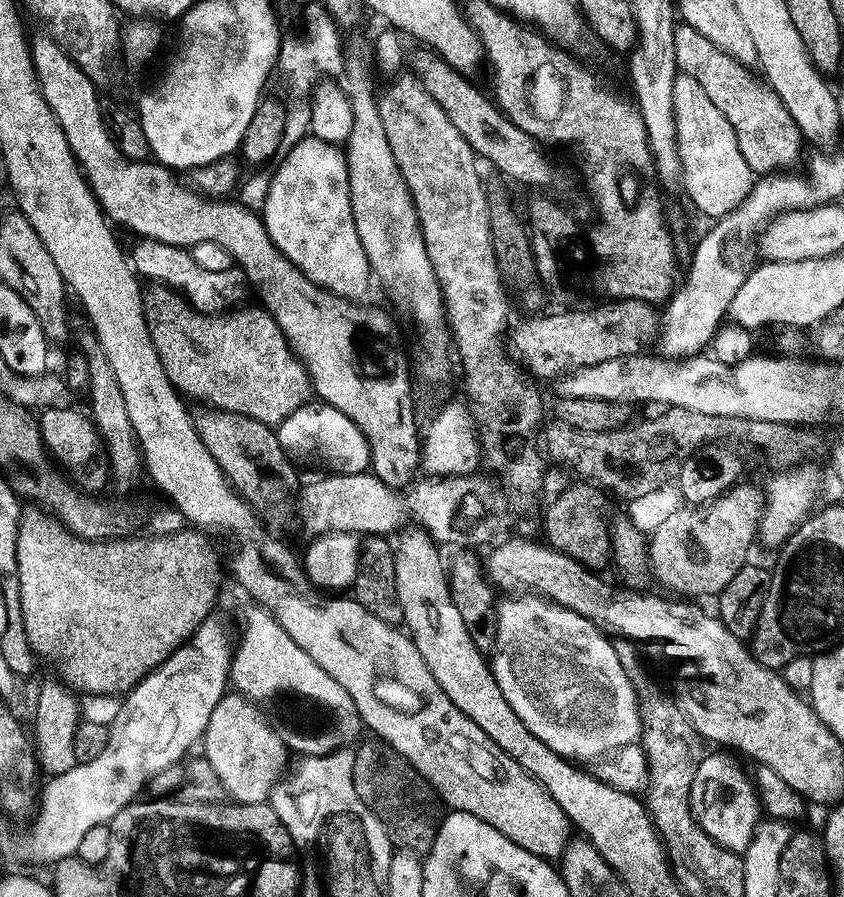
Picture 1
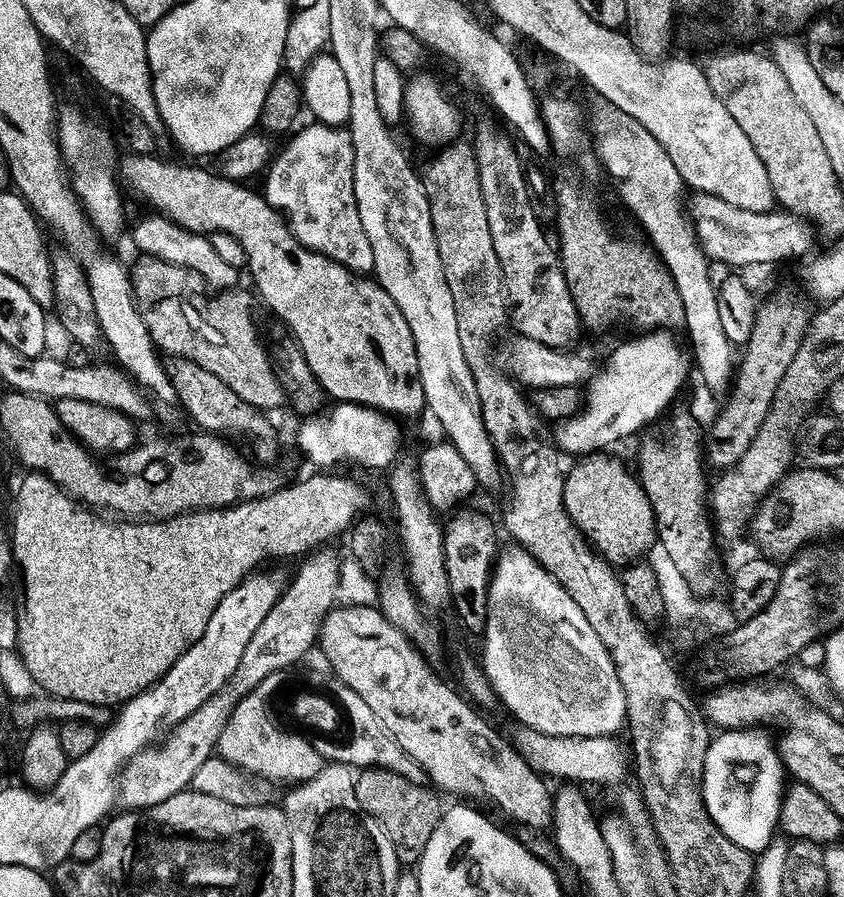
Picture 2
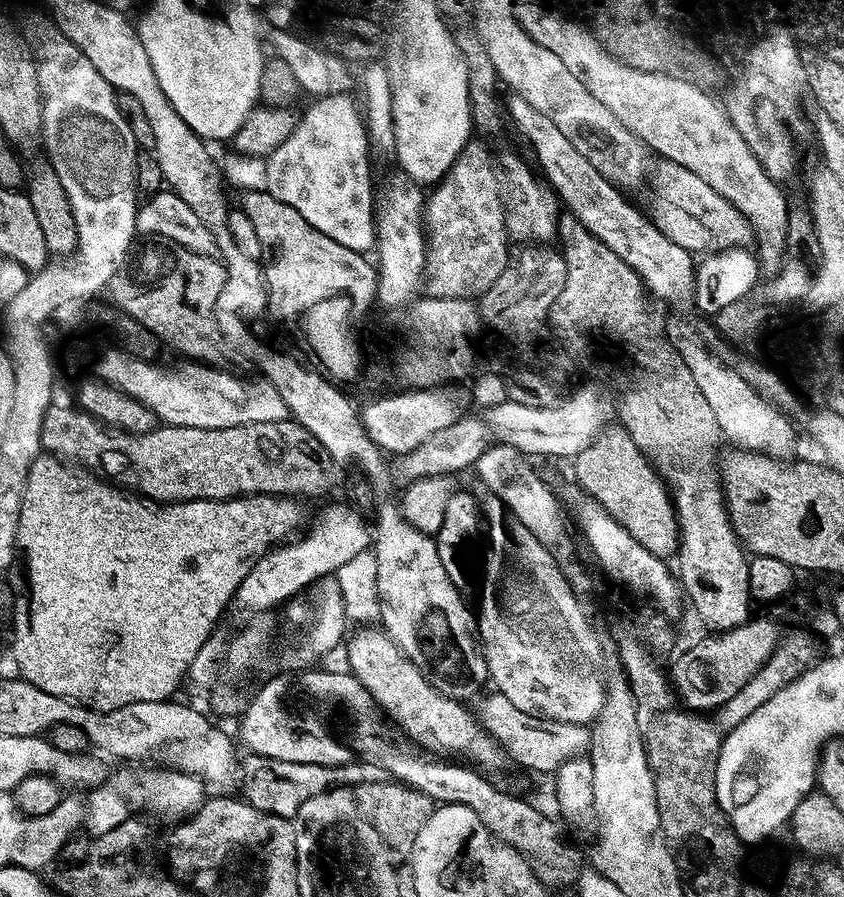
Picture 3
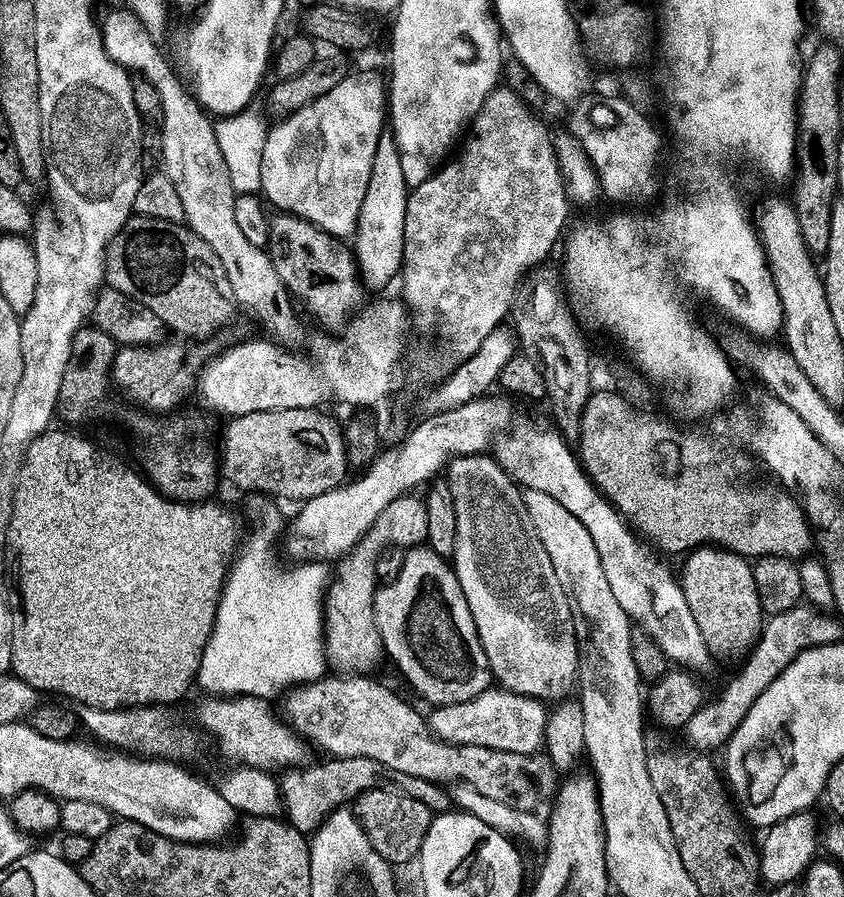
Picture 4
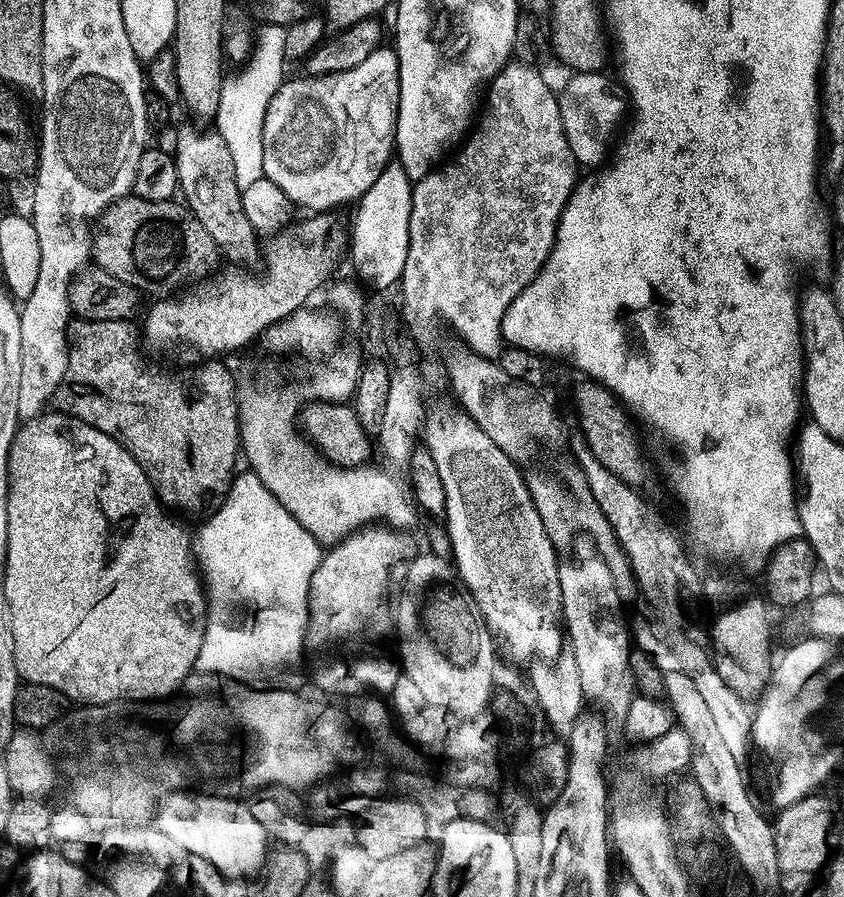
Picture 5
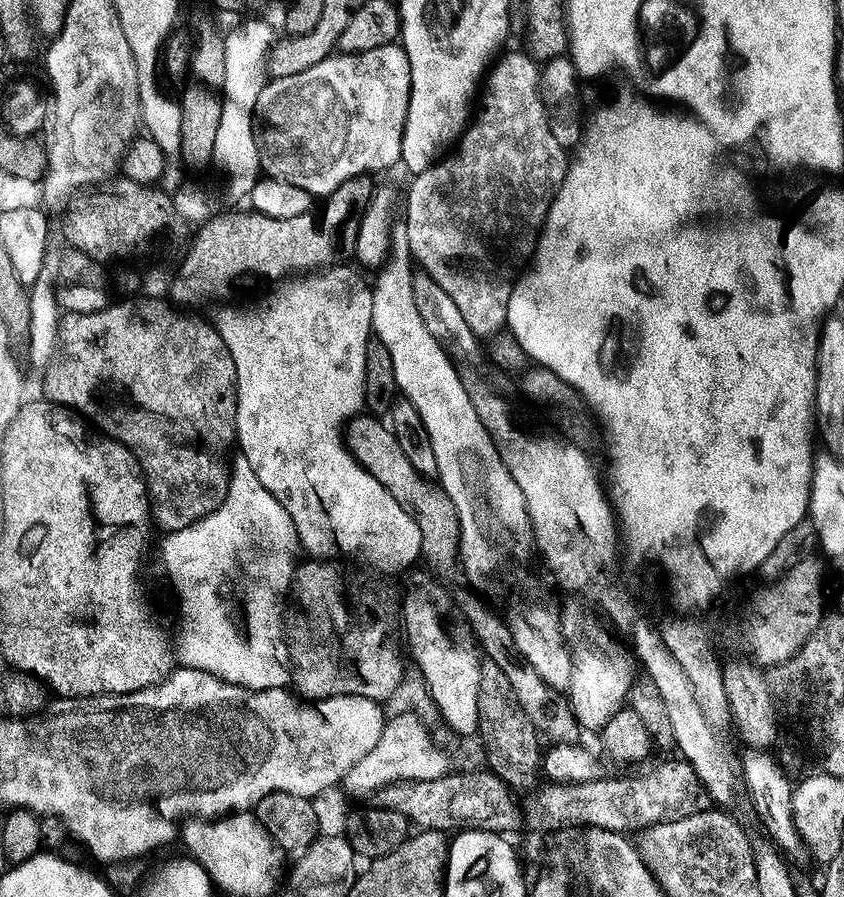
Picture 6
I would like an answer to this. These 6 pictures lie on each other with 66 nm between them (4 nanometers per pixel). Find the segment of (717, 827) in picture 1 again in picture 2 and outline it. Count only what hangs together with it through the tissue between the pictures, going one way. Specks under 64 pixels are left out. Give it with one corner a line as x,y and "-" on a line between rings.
724,730
713,735
708,742
704,777
702,778
702,798
710,818
738,846
753,854
763,852
777,835
780,822
780,801
786,791
786,769
780,761
780,753
774,747
774,740
764,730

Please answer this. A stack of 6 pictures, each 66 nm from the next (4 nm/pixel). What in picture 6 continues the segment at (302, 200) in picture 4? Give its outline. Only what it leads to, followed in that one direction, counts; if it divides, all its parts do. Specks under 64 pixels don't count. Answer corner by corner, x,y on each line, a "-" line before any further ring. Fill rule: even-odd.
396,42
359,54
333,54
302,74
269,79
260,91
254,120
263,175
301,187
314,198
326,198
355,176
377,174
391,164
399,165
410,88
407,56
403,45
-
330,86
340,100
330,100

